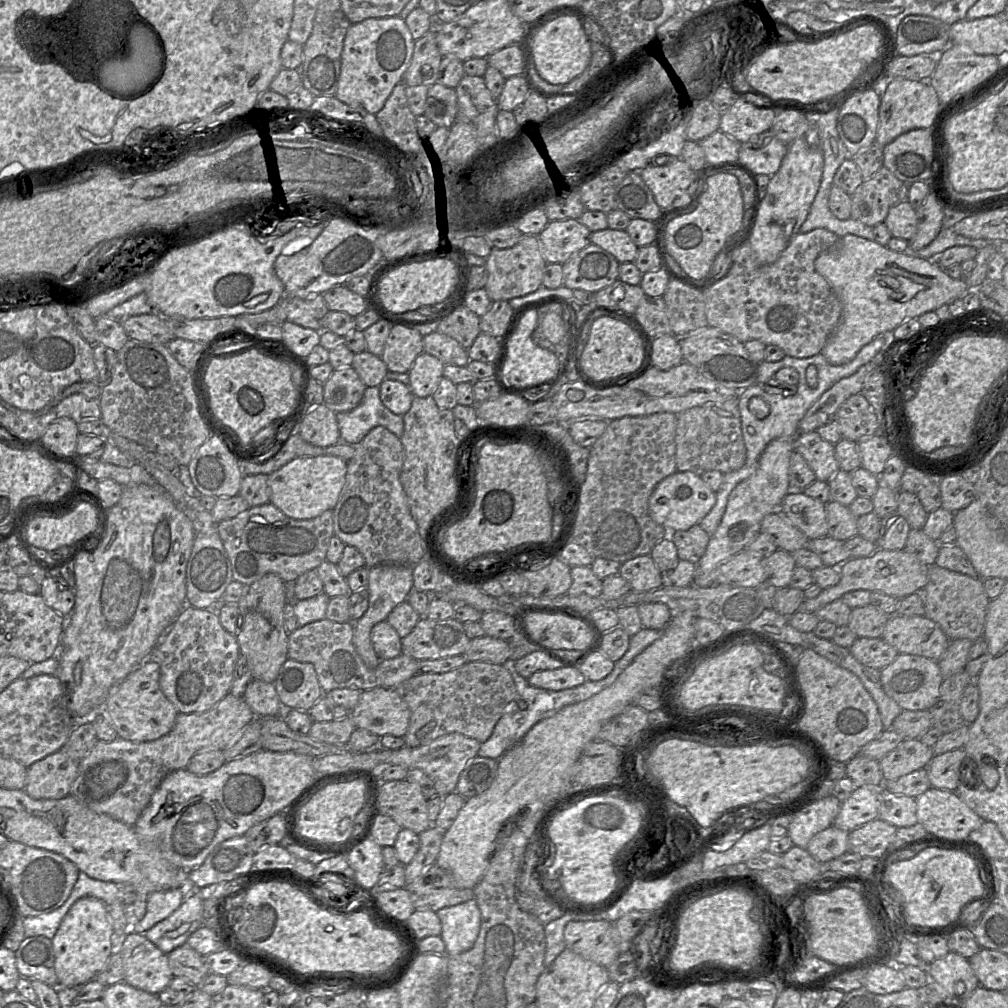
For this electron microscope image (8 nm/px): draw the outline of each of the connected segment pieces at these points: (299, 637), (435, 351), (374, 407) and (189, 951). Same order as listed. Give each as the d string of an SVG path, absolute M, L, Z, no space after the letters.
M325 618L306 624L288 635L288 658L313 664L323 693L339 688L356 688L360 691L375 687L395 688L420 673L419 661L403 653L381 660L377 667L369 668L354 647L353 634L353 622L338 623Z
M438 331L423 337L423 350L438 358L444 365L467 366L470 361L467 349L455 339Z
M377 386L366 387L359 405L349 412L336 413L336 419L340 440L351 445L360 442L376 426L387 428L398 438L404 431L403 416L384 406Z
M186 943L167 954L174 977L181 977L192 983L195 988L210 973L205 957Z

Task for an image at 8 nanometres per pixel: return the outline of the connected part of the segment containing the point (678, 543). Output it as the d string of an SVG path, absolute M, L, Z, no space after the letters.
M697 524L685 531L670 532L670 538L677 548L677 554L680 560L698 564L705 554L710 535L700 524Z

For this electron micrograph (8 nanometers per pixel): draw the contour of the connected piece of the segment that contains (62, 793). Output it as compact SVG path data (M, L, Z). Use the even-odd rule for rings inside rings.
M64 751L48 755L27 768L24 791L33 799L62 799L70 795L71 786L78 774L80 760L69 757Z

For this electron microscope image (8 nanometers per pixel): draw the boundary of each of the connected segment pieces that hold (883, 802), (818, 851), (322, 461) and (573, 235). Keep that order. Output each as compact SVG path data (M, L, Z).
M884 787L879 789L879 817L896 828L918 823L916 798L891 793Z
M831 825L813 836L806 850L821 864L826 864L848 851L848 834L849 831Z
M330 455L297 457L268 475L270 503L288 517L313 519L333 510L345 484L347 461Z
M579 219L549 221L538 235L547 263L564 264L570 256L588 246L591 231Z

